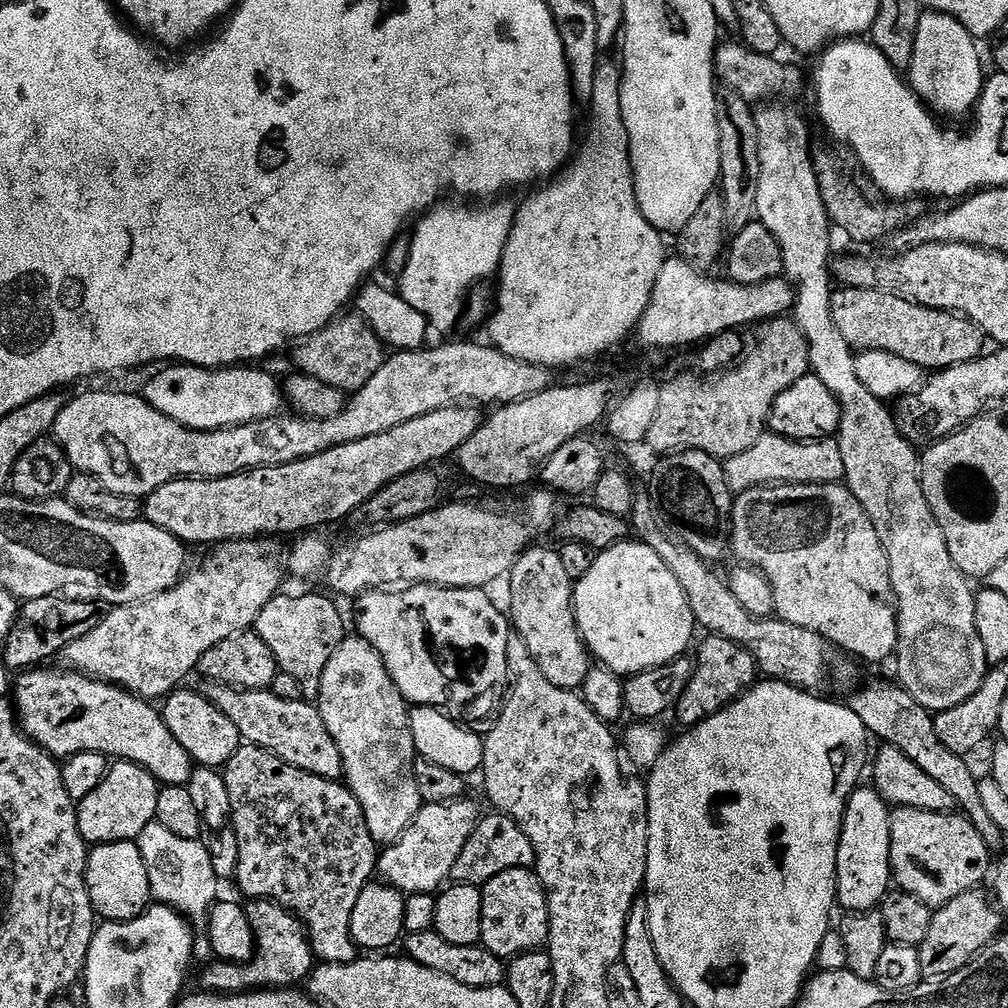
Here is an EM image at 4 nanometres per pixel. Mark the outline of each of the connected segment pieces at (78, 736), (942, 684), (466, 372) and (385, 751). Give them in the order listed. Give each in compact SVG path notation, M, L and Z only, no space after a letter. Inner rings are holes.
M37 666L25 671L20 681L14 684L14 711L18 717L19 727L29 740L35 742L39 748L57 758L67 758L79 752L101 752L117 761L129 760L146 769L161 785L173 784L179 788L185 787L192 777L194 761L186 750L166 730L166 722L159 707L153 706L149 701L135 696L119 684L107 684L104 680L93 680L83 672L63 670L59 672L52 666Z
M768 102L755 109L760 143L756 215L759 223L764 224L770 234L774 234L782 250L784 276L796 293L794 319L808 343L811 371L822 382L826 382L827 389L840 403L838 439L844 463L843 483L854 494L854 498L862 502L862 510L866 510L870 522L874 522L874 530L878 530L878 538L890 562L890 582L896 595L898 614L898 642L894 653L895 679L899 687L905 688L910 698L918 702L918 706L933 714L945 712L973 696L990 671L986 649L982 647L982 638L978 638L978 626L974 622L976 592L968 585L971 584L969 577L964 576L958 566L954 566L954 558L950 558L950 550L946 546L946 534L942 534L942 526L938 526L926 502L926 494L920 481L921 453L900 433L897 419L893 413L892 416L888 413L889 405L874 398L874 394L870 394L870 390L862 386L862 381L854 370L856 356L852 347L848 345L846 338L842 338L838 326L834 326L830 310L834 291L834 276L830 271L834 228L822 202L814 155L812 156L808 149L808 124L800 117L798 109L787 108L784 104L787 103Z
M488 342L440 344L437 348L432 347L425 347L418 352L393 351L385 359L378 374L374 374L374 378L370 378L370 382L366 382L366 386L362 386L360 391L351 397L342 414L336 415L335 418L310 420L299 414L291 414L292 416L277 414L269 420L256 420L252 424L243 424L237 428L219 428L217 432L196 432L193 428L184 428L178 422L166 418L166 414L154 410L154 406L150 406L143 395L131 396L128 392L84 392L65 403L62 414L58 414L56 419L54 439L62 446L73 469L90 474L95 480L99 480L101 488L123 496L147 498L151 492L157 492L171 480L185 478L217 480L239 472L252 472L256 468L273 468L298 462L302 458L322 454L334 446L358 442L362 438L394 430L394 426L402 426L402 422L422 418L422 414L430 414L434 410L460 406L465 402L471 402L476 406L513 404L546 390L553 383L553 373L549 369L530 362L522 362L518 358L510 358Z
M349 635L334 650L334 658L326 665L326 674L322 674L318 707L342 756L343 783L358 798L370 834L377 845L395 843L422 805L412 769L418 753L410 730L410 705L394 686L374 646L359 635Z

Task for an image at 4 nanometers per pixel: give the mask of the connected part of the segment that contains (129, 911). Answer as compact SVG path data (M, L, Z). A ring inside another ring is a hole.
M135 840L95 845L88 854L84 881L90 894L92 911L101 921L133 920L150 907L150 874L146 874L146 862L142 862L140 846Z

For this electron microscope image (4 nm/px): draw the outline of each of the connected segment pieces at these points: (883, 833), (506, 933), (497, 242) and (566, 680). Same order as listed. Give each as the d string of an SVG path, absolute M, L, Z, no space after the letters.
M857 787L844 811L844 829L838 842L836 898L845 913L870 912L879 909L893 887L890 862L890 826L892 812L875 787Z
M511 868L482 885L482 938L480 944L501 958L543 949L548 942L548 896L535 871Z
M500 198L487 206L472 206L476 208L467 208L464 205L467 203L464 202L456 202L460 204L440 202L435 208L426 212L415 225L416 233L413 234L412 240L410 239L408 244L408 261L398 274L398 280L400 280L398 295L406 302L410 302L410 306L414 306L414 310L421 312L435 331L436 328L440 332L454 331L460 316L462 320L465 315L466 301L469 299L468 291L475 284L480 284L483 280L490 279L491 276L493 279L499 273L506 242L510 238L510 230L514 226L518 207L517 201L508 199L512 198Z
M529 547L514 562L511 572L506 577L508 583L508 600L512 603L510 611L510 624L515 635L526 642L526 650L530 650L530 658L538 662L538 670L546 678L546 682L554 682L554 686L569 690L583 689L590 667L590 653L584 646L584 639L580 637L580 631L574 618L572 609L572 589L574 582L570 574L566 574L566 566L562 562L559 551L548 548Z

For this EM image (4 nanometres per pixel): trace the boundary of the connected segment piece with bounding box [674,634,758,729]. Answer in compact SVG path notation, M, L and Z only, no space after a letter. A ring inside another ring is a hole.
M711 634L703 637L700 649L694 655L692 677L682 690L682 696L678 698L674 709L674 717L685 729L692 728L701 720L718 714L727 704L744 695L758 680L758 665L751 654L742 646L730 642L721 636Z

